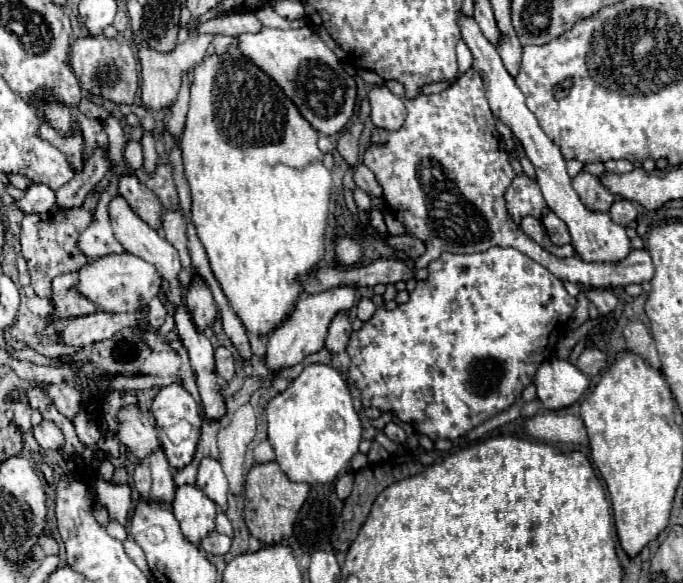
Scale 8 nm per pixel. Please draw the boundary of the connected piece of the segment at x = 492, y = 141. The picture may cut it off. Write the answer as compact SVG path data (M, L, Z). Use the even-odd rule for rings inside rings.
M468 69L446 91L436 95L418 95L414 99L406 97L404 85L398 81L386 81L384 85L404 101L408 117L398 131L374 129L372 145L364 153L364 165L376 173L376 179L384 189L384 199L392 209L394 217L406 225L410 235L418 237L426 245L426 253L414 261L414 269L426 267L430 261L438 259L446 251L480 253L480 251L486 251L488 247L500 245L500 247L514 247L520 253L528 255L532 261L544 265L556 277L570 283L582 283L586 287L624 287L630 283L646 283L654 277L652 257L648 255L646 249L630 251L630 255L616 265L584 263L578 257L570 257L570 259L554 257L552 253L544 251L522 229L518 229L518 225L508 215L506 201L504 201L504 191L514 179L514 169L510 165L510 155L506 153L506 149L502 149L500 139L494 135L498 133L496 119L488 107L488 99L484 95L484 85L478 71Z

